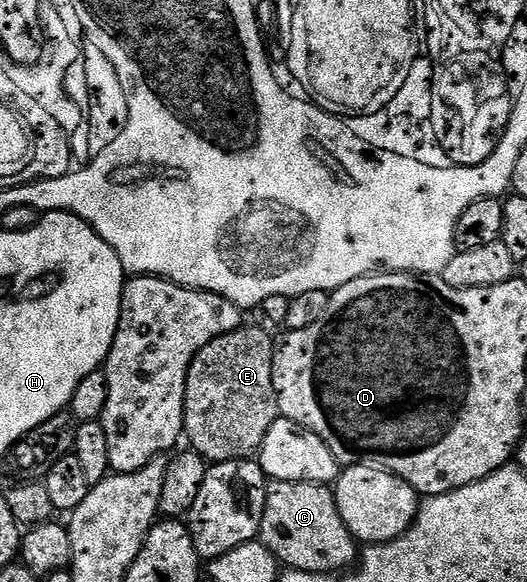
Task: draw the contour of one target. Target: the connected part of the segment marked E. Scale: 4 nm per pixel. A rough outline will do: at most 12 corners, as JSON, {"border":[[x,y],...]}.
{"border":[[241,324],[190,364],[187,445],[251,459],[281,417],[274,338]]}

